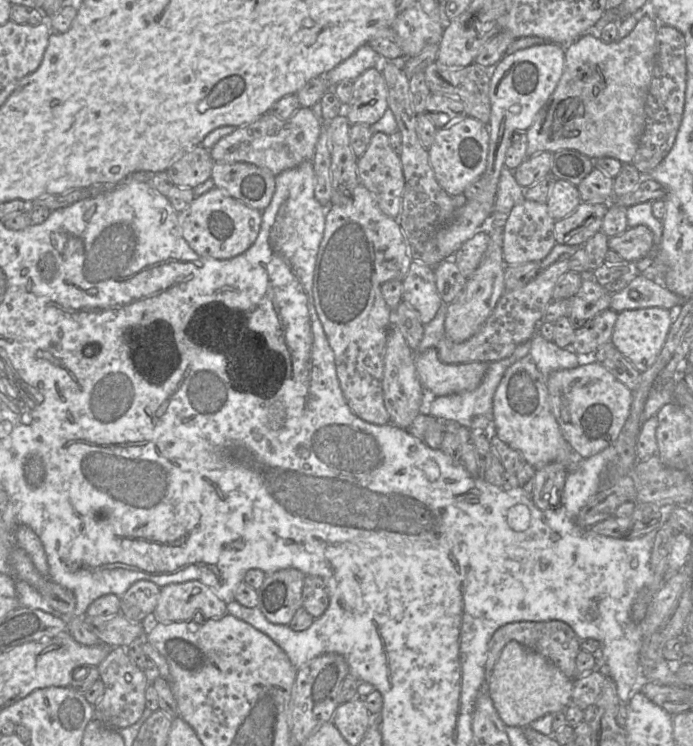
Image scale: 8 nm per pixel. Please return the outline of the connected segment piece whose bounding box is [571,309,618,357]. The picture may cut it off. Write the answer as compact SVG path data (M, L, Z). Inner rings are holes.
M606 309L575 330L571 350L578 355L591 357L603 344L611 341L618 313Z

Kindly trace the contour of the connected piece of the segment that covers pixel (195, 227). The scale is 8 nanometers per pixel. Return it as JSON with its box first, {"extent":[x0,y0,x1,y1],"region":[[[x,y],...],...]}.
{"extent":[178,187,262,260],"region":[[[214,187],[178,212],[178,221],[184,239],[197,254],[227,260],[244,253],[254,244],[261,229],[262,212]]]}

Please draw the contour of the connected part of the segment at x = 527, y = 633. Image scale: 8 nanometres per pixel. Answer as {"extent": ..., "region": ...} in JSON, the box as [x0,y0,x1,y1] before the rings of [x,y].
{"extent":[485,621,580,685],"region":[[[523,621],[509,623],[498,628],[488,644],[487,661],[485,665],[485,681],[489,685],[490,678],[504,646],[516,641],[521,645],[539,653],[557,666],[568,678],[574,680],[578,677],[576,670],[576,657],[580,651],[580,640],[575,631],[562,621]]]}

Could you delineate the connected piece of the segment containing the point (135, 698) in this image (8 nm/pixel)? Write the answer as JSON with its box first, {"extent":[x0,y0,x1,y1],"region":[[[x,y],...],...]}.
{"extent":[94,647,150,730],"region":[[[110,647],[108,655],[97,668],[105,691],[101,700],[94,706],[94,718],[115,730],[135,724],[146,708],[145,692],[150,685],[143,670],[129,658],[126,647]]]}

